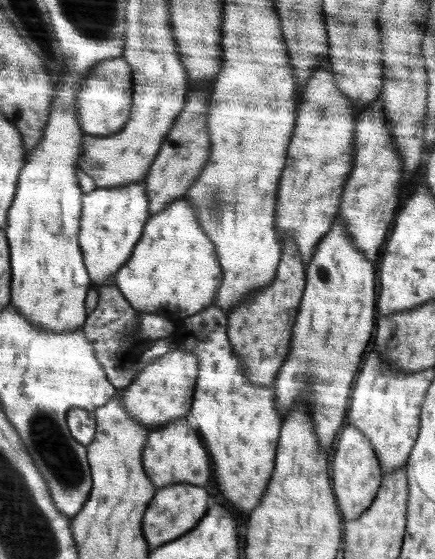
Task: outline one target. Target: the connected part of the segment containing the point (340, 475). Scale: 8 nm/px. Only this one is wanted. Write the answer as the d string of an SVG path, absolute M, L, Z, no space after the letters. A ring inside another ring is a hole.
M348 423L337 440L332 457L332 475L335 478L335 494L338 496L339 507L347 520L355 520L366 511L378 496L382 484L382 472L379 467L377 453L369 441L369 437L361 429Z

